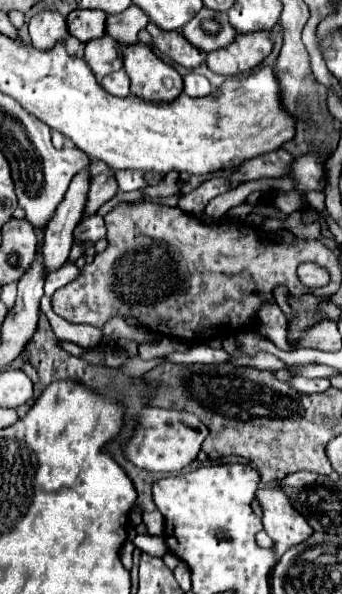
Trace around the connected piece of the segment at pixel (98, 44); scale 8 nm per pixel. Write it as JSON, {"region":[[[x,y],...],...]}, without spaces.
{"region":[[[109,35],[93,39],[85,45],[85,61],[95,73],[95,77],[103,79],[105,75],[123,67],[121,45],[115,39],[109,39]]]}

